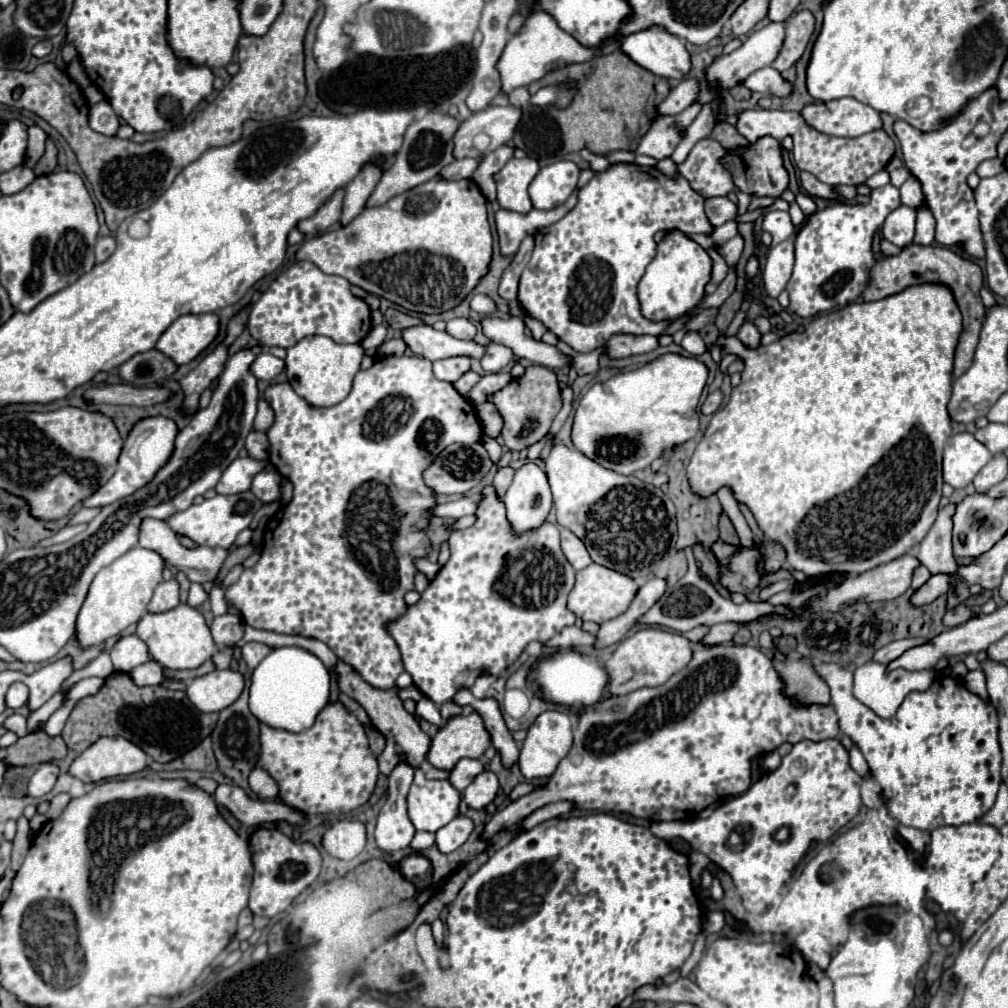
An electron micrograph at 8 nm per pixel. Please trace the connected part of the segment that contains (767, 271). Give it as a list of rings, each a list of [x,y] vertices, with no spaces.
[[[789,238],[769,250],[767,262],[763,268],[763,290],[769,298],[777,298],[785,290],[785,286],[791,278],[793,262],[795,262],[793,238]]]

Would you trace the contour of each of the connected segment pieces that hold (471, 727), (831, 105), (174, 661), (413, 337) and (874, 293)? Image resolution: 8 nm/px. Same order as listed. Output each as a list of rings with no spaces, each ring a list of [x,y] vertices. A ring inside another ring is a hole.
[[[477,712],[453,716],[433,736],[429,762],[441,770],[453,770],[461,758],[481,758],[491,744],[491,734],[485,730]]]
[[[853,98],[817,102],[805,106],[801,114],[807,120],[807,124],[831,136],[857,138],[861,134],[883,128],[881,114],[871,106],[865,106],[863,102],[857,102]]]
[[[179,604],[177,608],[161,614],[145,614],[139,620],[135,634],[149,646],[153,660],[161,662],[161,666],[171,670],[199,668],[215,652],[215,642],[211,638],[211,632],[203,614],[197,608],[191,608],[187,604]]]
[[[425,324],[403,330],[403,340],[413,350],[413,354],[431,362],[451,356],[469,356],[481,360],[485,354],[485,346],[477,344],[475,340],[457,340],[447,332],[437,332]]]
[[[911,244],[911,246],[903,248],[903,252],[899,256],[889,256],[873,266],[871,284],[863,292],[863,300],[865,302],[883,300],[887,296],[893,296],[893,294],[903,292],[905,288],[917,286],[917,284],[943,284],[943,286],[951,288],[951,292],[955,296],[955,302],[963,314],[963,334],[961,334],[957,350],[955,350],[955,368],[953,368],[953,378],[959,378],[965,370],[969,370],[969,366],[973,362],[973,354],[975,354],[975,348],[979,342],[979,332],[981,332],[981,324],[983,324],[983,316],[985,316],[985,306],[979,296],[979,290],[983,284],[983,272],[975,262],[961,258],[951,248]]]

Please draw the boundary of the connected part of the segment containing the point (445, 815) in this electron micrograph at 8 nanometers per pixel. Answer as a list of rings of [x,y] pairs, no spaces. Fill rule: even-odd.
[[[415,770],[415,780],[407,798],[409,818],[417,830],[437,832],[459,814],[461,792],[449,780],[427,780],[425,770]]]

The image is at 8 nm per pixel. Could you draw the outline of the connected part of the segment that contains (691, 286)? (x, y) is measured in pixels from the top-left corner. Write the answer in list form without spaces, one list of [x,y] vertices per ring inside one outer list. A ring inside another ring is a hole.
[[[673,230],[663,242],[659,242],[655,260],[647,266],[645,276],[639,282],[641,312],[649,320],[677,320],[693,310],[705,294],[705,284],[711,278],[711,258],[707,252],[689,240],[685,234]]]

